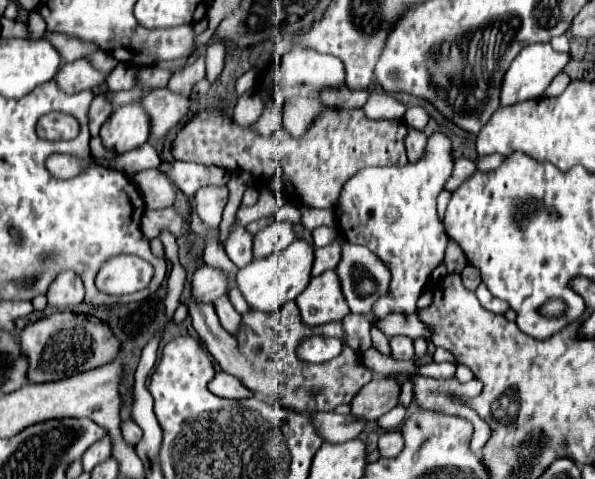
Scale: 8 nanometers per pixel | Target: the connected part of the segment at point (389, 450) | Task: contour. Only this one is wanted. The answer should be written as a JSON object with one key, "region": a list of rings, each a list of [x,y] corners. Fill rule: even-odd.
{"region":[[[385,431],[379,437],[379,453],[381,457],[397,457],[403,449],[403,437],[399,431]]]}

